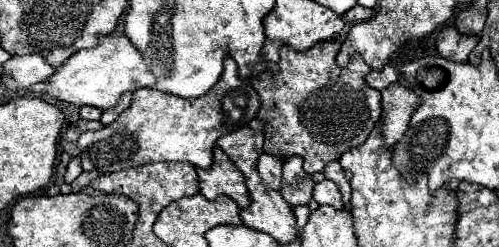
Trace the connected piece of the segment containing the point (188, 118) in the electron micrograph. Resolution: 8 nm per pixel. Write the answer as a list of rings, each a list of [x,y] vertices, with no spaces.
[[[225,58],[225,70],[221,80],[201,98],[195,100],[185,100],[179,96],[171,96],[171,94],[163,94],[151,88],[141,88],[137,92],[133,92],[133,100],[131,106],[119,114],[119,118],[115,122],[111,122],[109,126],[103,126],[97,132],[85,132],[79,138],[79,150],[81,150],[81,168],[85,172],[97,170],[101,174],[109,174],[109,172],[117,172],[117,170],[129,170],[129,168],[137,168],[137,166],[145,166],[151,162],[189,162],[195,168],[209,168],[213,162],[213,146],[217,142],[217,138],[231,134],[233,130],[237,130],[239,126],[247,126],[255,114],[259,110],[259,96],[253,90],[253,86],[249,82],[243,84],[243,80],[239,78],[237,72],[237,64],[233,58]]]

